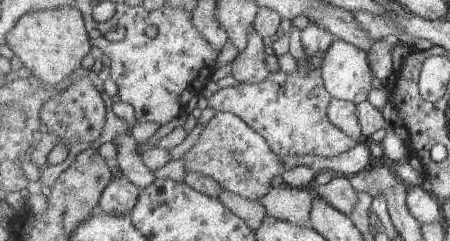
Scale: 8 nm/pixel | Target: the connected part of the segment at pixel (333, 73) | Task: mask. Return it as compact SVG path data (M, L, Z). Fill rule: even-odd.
M336 38L326 53L321 70L325 88L334 99L355 105L367 101L374 74L368 54L356 45Z

